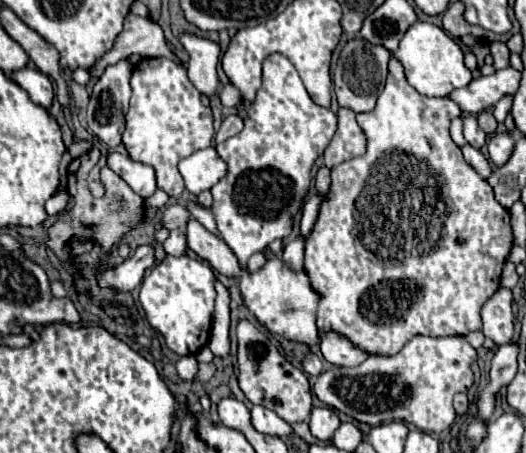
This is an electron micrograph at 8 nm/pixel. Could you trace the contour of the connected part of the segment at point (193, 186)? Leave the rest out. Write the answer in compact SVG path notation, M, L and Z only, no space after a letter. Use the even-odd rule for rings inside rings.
M210 146L190 154L188 158L182 158L178 170L184 178L186 190L190 194L200 194L204 190L210 190L226 174L228 168L218 152Z

